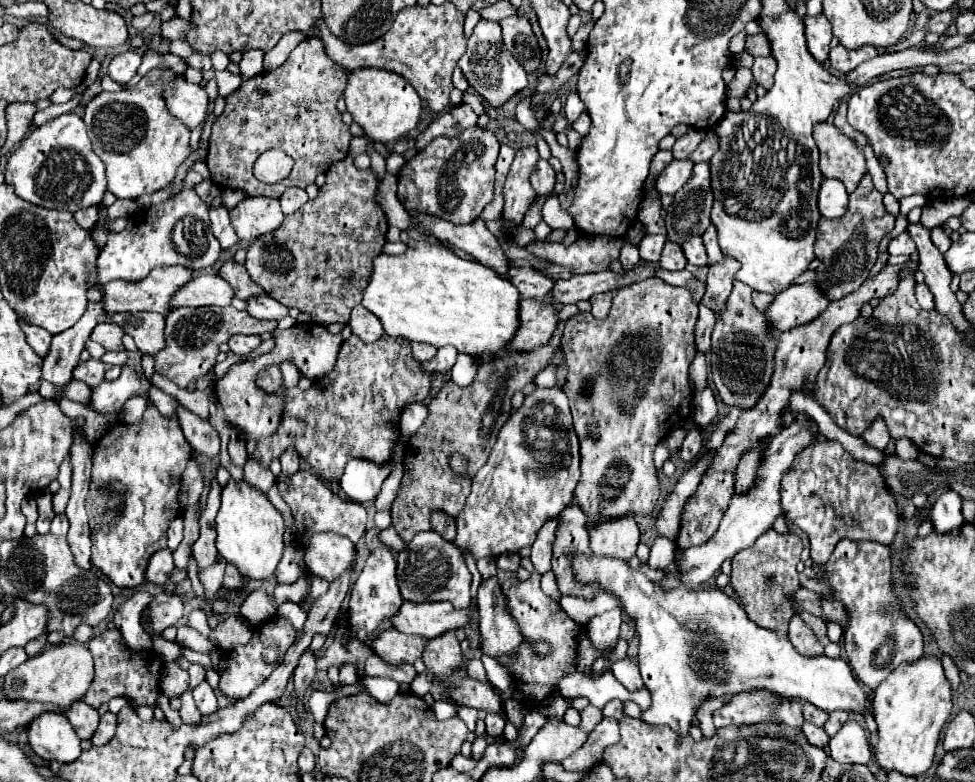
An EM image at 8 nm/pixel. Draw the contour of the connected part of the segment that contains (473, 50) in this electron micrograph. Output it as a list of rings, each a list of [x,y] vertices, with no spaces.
[[[479,20],[473,28],[473,34],[469,38],[467,52],[459,60],[459,68],[463,70],[463,76],[469,80],[469,84],[475,88],[477,94],[481,94],[491,108],[499,108],[503,102],[507,102],[513,94],[521,92],[527,86],[527,72],[509,56],[509,50],[503,44],[501,38],[501,26],[491,20]]]

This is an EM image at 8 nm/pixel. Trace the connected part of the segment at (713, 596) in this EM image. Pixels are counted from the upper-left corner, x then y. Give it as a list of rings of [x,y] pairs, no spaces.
[[[577,554],[573,560],[573,570],[577,580],[581,582],[597,582],[601,590],[607,590],[615,596],[619,596],[623,610],[633,618],[637,636],[639,636],[639,670],[643,684],[647,688],[667,688],[667,704],[663,700],[657,700],[655,706],[651,706],[647,712],[643,712],[641,720],[649,724],[669,724],[679,736],[689,736],[691,722],[695,718],[697,708],[707,698],[721,698],[721,696],[733,696],[743,690],[751,688],[769,688],[773,692],[779,692],[781,696],[799,696],[805,702],[815,704],[817,708],[823,708],[825,712],[833,710],[845,710],[853,716],[865,716],[865,712],[873,714],[871,698],[865,694],[863,686],[855,678],[853,670],[843,658],[805,658],[801,656],[789,638],[779,638],[775,632],[769,632],[769,628],[761,628],[757,622],[749,620],[743,606],[727,596],[721,588],[705,588],[705,590],[685,590],[685,588],[671,588],[665,590],[651,580],[643,572],[633,572],[627,562],[615,560],[615,558],[599,558],[599,556],[585,556]]]

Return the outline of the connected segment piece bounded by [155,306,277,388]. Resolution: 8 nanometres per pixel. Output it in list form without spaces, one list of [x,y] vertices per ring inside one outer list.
[[[205,306],[205,308],[175,308],[167,316],[165,326],[165,348],[155,356],[155,370],[165,378],[173,380],[179,388],[187,388],[197,378],[209,374],[215,366],[219,346],[229,342],[229,336],[235,334],[265,334],[273,332],[277,322],[257,320],[247,312],[241,312],[233,306]]]

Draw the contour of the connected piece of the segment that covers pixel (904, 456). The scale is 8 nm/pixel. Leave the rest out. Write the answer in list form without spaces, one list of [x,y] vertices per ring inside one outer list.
[[[899,438],[899,440],[895,442],[895,454],[901,456],[901,460],[917,460],[919,450],[917,450],[917,446],[915,446],[911,440]]]

